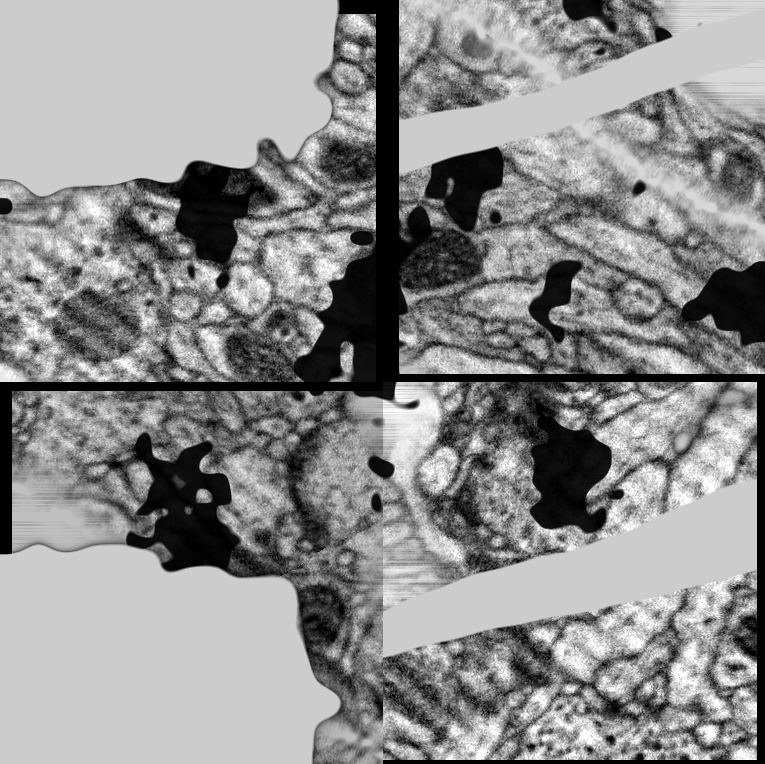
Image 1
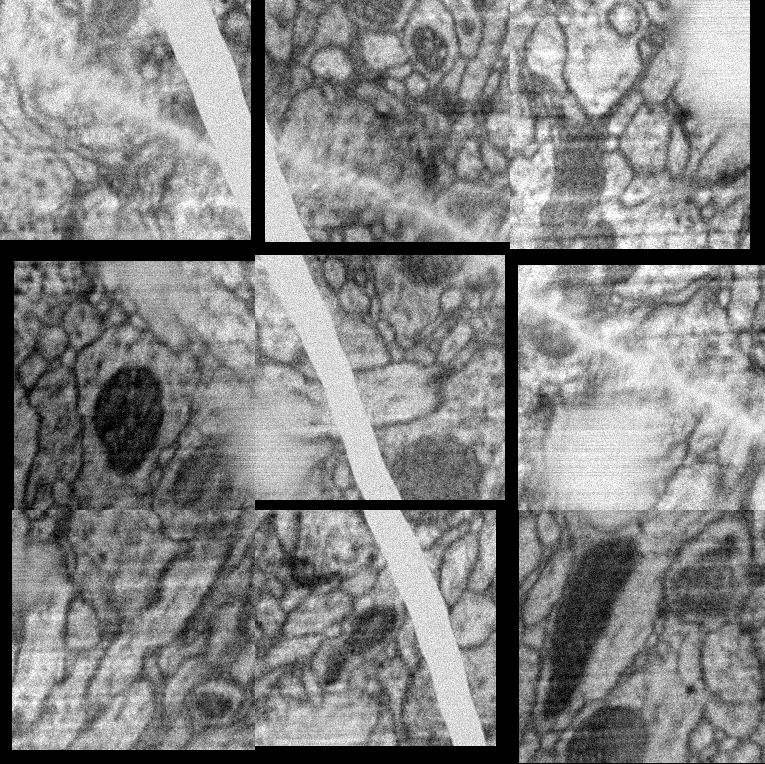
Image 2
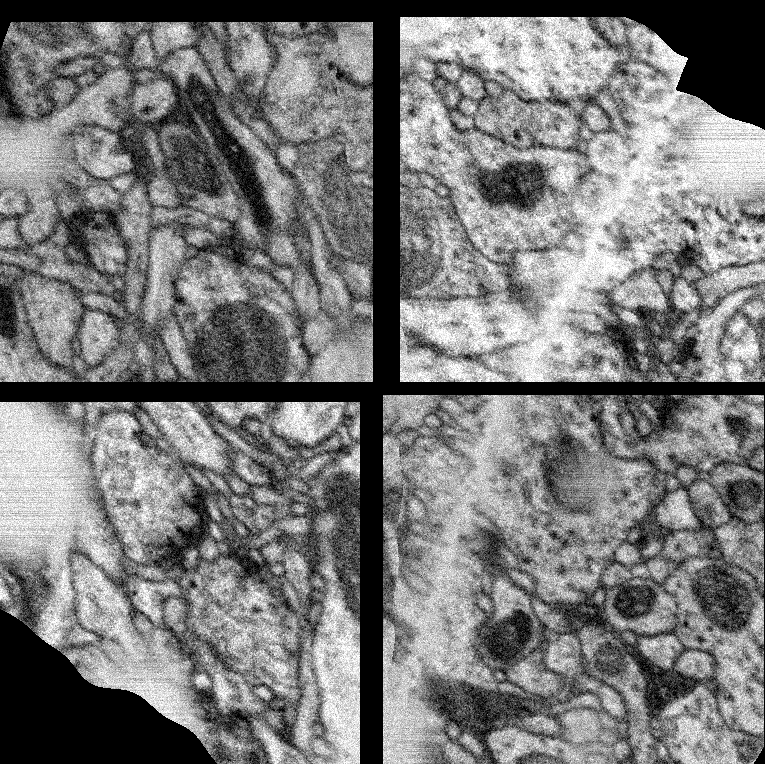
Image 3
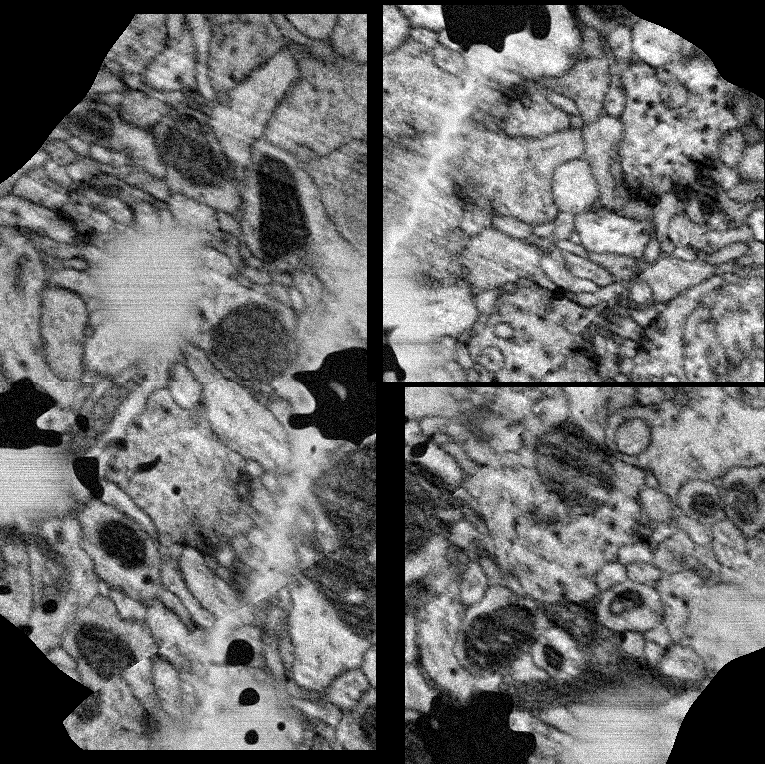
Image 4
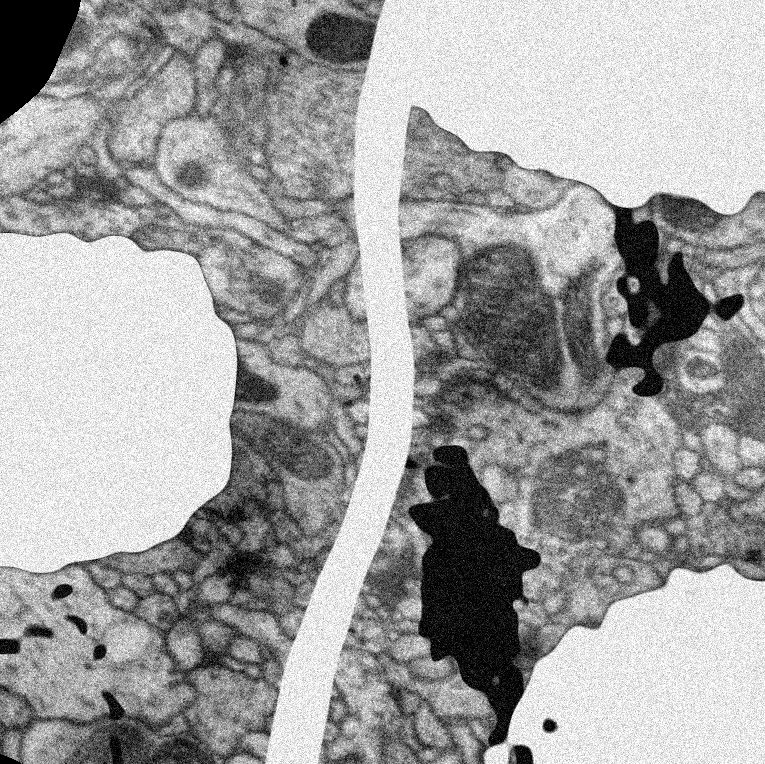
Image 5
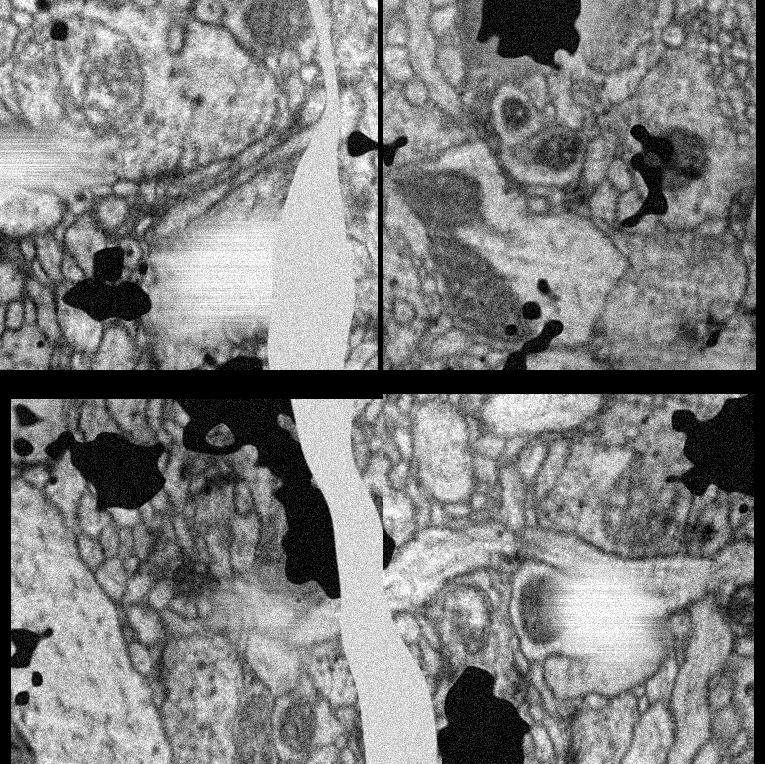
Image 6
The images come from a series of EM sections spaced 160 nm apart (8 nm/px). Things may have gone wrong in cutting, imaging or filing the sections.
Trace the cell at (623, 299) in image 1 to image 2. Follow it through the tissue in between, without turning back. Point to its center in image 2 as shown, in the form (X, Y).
(83, 627)

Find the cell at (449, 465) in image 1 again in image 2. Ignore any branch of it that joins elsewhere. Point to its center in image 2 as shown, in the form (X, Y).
(333, 64)

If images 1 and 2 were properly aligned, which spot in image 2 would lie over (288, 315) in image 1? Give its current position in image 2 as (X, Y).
(393, 677)

